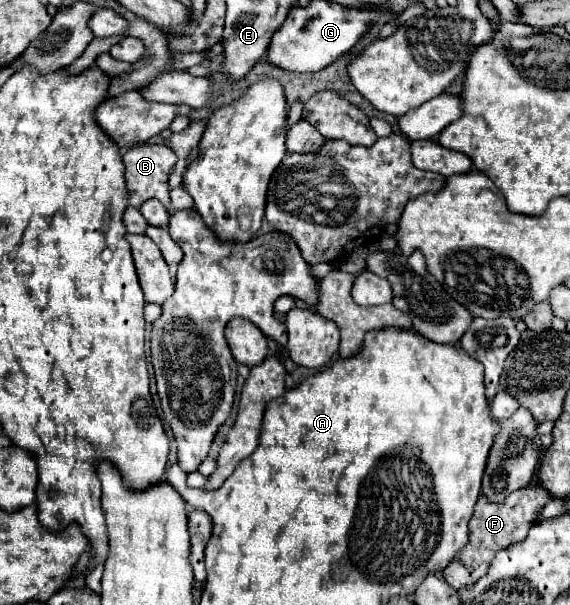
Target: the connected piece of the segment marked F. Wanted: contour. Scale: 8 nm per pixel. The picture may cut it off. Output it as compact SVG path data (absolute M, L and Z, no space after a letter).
M529 483L527 487L521 487L507 495L507 499L503 499L501 503L491 503L485 495L481 495L475 505L475 513L469 521L469 545L443 569L445 581L455 589L463 589L477 583L479 577L485 575L497 551L507 549L527 537L527 531L531 529L531 525L535 523L549 499L551 493L547 493L547 489L541 487L541 483Z

